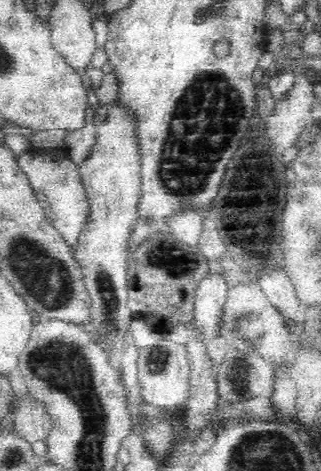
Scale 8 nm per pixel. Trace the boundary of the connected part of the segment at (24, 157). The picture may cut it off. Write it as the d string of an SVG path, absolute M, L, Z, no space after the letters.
M67 146L59 148L27 149L16 157L17 166L34 192L36 201L44 212L44 220L54 226L70 247L77 244L78 234L86 222L88 202L81 179L78 178L78 165L71 161Z

